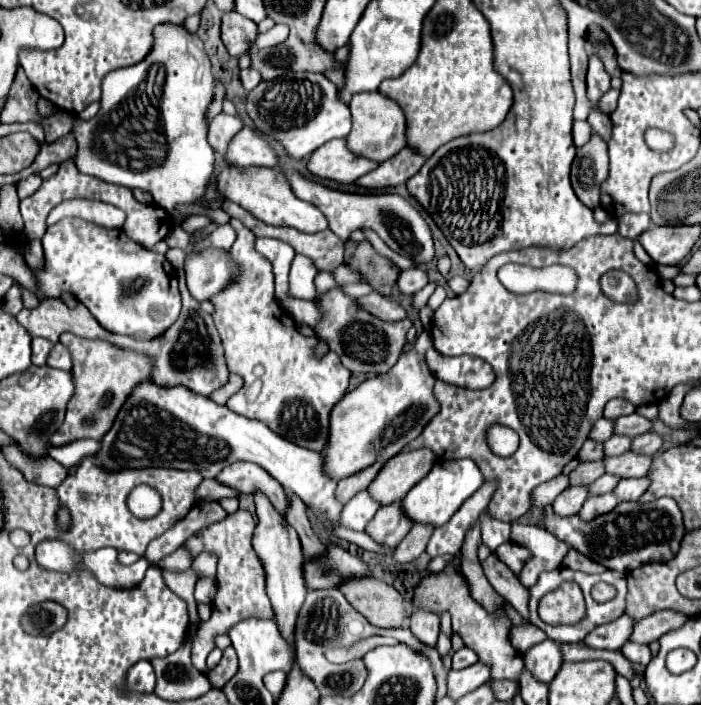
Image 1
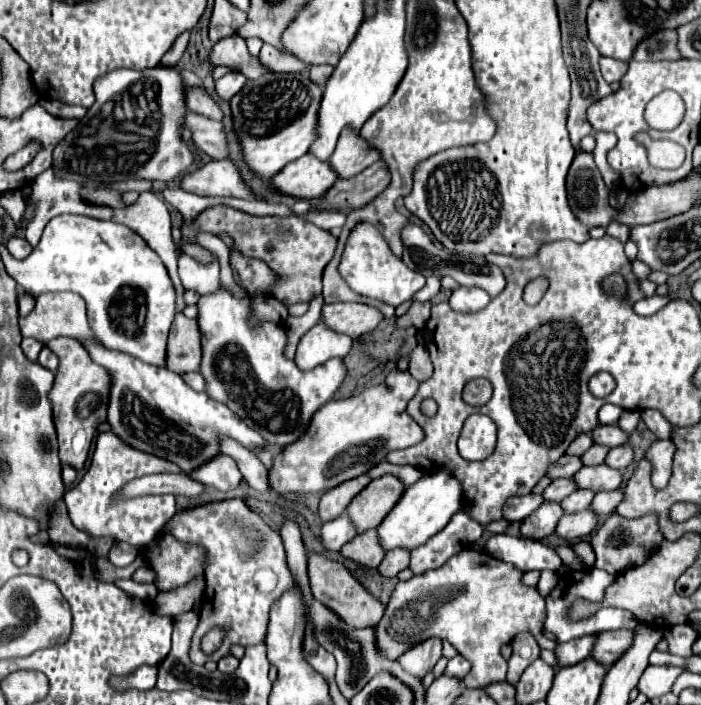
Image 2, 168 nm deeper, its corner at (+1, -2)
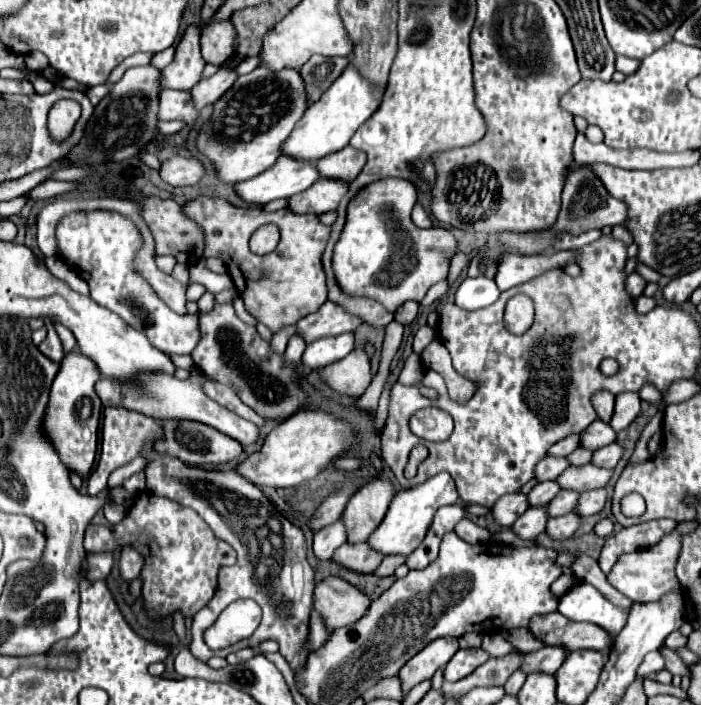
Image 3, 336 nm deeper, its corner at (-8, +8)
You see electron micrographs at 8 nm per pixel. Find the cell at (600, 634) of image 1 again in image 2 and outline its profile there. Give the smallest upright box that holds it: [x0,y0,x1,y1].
[557,635,597,667]

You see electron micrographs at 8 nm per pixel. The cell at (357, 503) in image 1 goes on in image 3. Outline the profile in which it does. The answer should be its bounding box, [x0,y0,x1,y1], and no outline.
[314,521,346,559]

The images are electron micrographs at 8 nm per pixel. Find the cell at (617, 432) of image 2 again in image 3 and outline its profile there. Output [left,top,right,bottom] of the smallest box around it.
[580,419,616,451]

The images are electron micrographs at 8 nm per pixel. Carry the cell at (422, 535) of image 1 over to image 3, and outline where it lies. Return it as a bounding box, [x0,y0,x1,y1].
[374,555,406,577]

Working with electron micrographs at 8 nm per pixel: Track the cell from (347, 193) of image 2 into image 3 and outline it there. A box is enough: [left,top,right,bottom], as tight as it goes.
[288,179,348,213]

